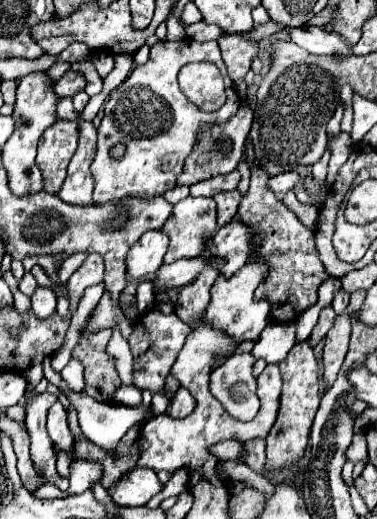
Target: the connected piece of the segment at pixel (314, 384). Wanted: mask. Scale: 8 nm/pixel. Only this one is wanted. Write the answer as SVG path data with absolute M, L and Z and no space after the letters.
M308 341L298 343L286 359L278 363L280 375L282 375L282 393L280 393L280 411L278 419L272 427L272 431L266 437L266 469L278 469L284 465L296 465L298 459L302 459L304 449L308 445L310 427L314 421L314 413L320 405L318 395L318 363L312 353L312 347Z

